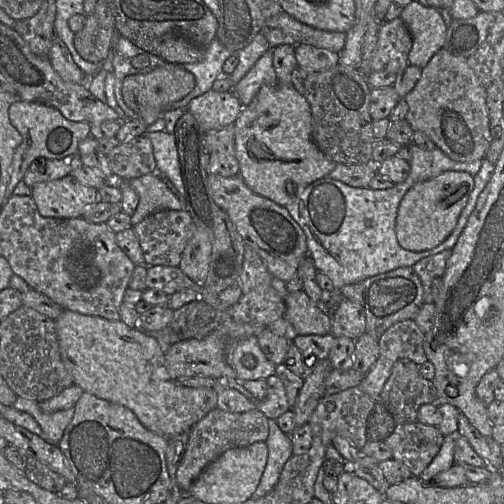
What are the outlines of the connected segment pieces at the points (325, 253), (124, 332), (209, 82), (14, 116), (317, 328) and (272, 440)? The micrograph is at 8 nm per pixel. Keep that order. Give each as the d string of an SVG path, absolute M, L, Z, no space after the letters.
M412 143L409 147L412 155L409 162L410 174L404 182L395 184L392 188L377 190L370 187L352 187L326 176L296 193L284 206L305 233L308 254L312 257L317 271L328 276L335 289L400 267L413 267L425 257L452 250L465 228L478 199L473 197L473 190L455 228L441 244L422 252L405 250L399 245L395 231L398 208L404 195L415 184L446 171L467 172L474 176L482 165L482 160L454 161L437 147L424 150Z
M64 309L54 320L62 362L73 383L84 392L131 410L141 424L167 439L188 432L207 413L217 407L217 387L188 388L173 380L166 368L165 353L154 337L141 329L128 327L123 321L84 315Z
M216 37L206 48L202 60L182 64L182 68L191 72L195 77L194 89L183 99L167 105L167 110L187 108L189 102L202 94L211 90L214 81L221 75L224 75L223 64L233 53L228 50Z
M20 100L13 103L8 112L11 123L22 135L22 142L14 152L6 201L33 162L38 159L61 159L77 153L79 143L89 137L91 131L90 124L70 121L56 108L41 103Z
M304 291L291 292L284 299L286 305L284 318L292 324L298 335L326 335L332 330L332 319L329 313L324 313Z
M269 419L269 435L265 443L268 447L268 460L260 482L251 496L257 500L266 496L275 487L279 480L284 464L292 456L290 435L283 433L276 420Z

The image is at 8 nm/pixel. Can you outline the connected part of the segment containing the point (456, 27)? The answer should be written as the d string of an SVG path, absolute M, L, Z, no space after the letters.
M479 11L469 19L453 19L448 26L444 48L454 56L468 59L483 44L495 17Z

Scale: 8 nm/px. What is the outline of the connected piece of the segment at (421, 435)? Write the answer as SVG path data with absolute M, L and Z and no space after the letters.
M420 422L397 424L393 433L384 442L392 452L392 458L405 464L412 475L419 477L438 454L444 440L444 435L436 426Z

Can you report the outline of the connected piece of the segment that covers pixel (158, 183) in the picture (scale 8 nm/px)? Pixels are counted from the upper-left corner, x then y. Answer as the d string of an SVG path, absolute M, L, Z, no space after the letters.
M147 174L132 179L129 185L136 191L139 202L130 216L132 225L158 210L182 210L183 204L158 174Z

